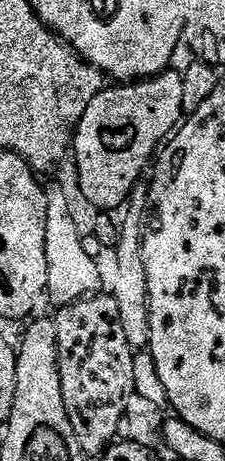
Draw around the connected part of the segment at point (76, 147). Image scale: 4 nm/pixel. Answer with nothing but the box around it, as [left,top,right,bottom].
[72,69,184,212]

